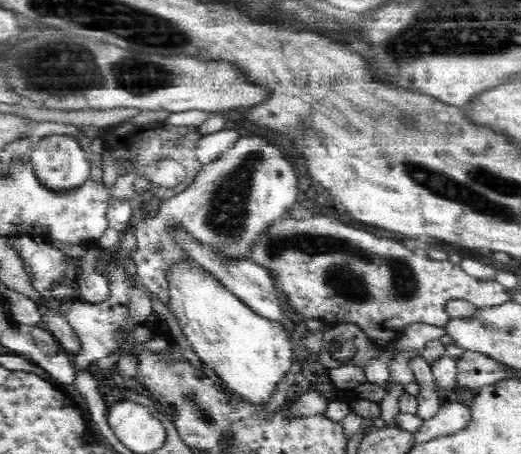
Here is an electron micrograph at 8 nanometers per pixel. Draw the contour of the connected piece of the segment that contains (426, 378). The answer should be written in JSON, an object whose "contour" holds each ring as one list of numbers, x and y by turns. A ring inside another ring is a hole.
{"contour":[[417,356,413,360,413,363,411,363,411,369,420,387,420,393,416,396,419,405,417,405,415,416,421,419,421,422,426,422,432,417,435,417,435,414,441,410,439,388,432,375,431,367,421,356]]}

